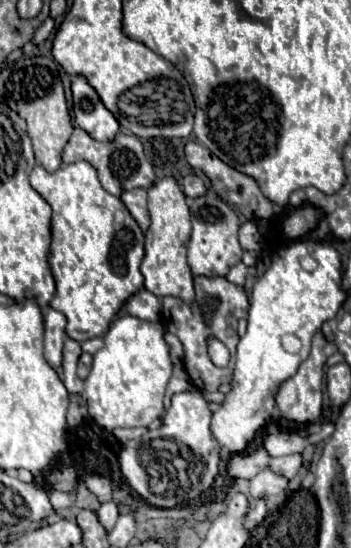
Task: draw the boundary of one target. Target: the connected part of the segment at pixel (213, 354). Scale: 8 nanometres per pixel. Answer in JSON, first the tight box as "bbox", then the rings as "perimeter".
{"bbox":[208,340,230,366],"perimeter":[[[210,340],[208,344],[208,354],[212,358],[212,362],[216,366],[226,366],[228,360],[230,360],[230,354],[228,354],[228,348],[220,342],[220,340]]]}

